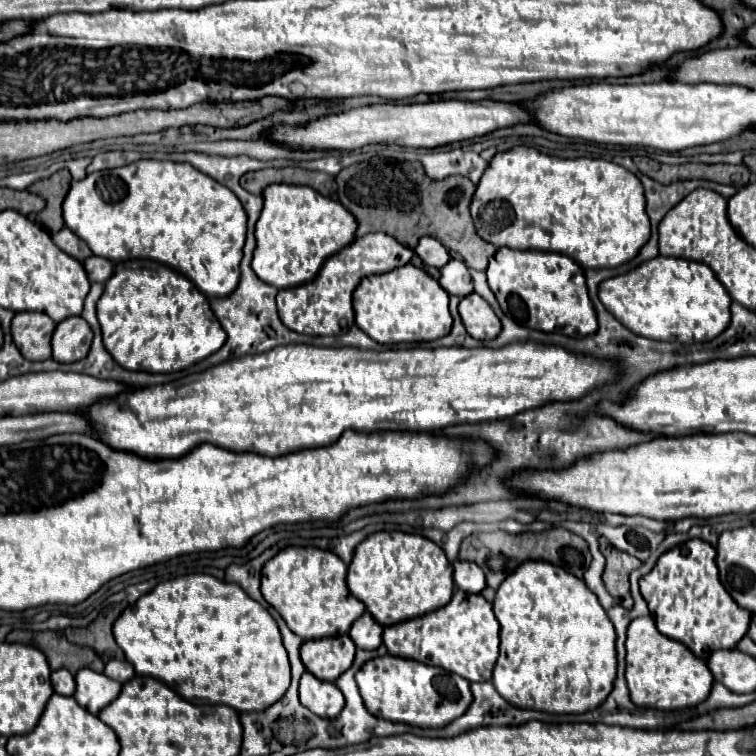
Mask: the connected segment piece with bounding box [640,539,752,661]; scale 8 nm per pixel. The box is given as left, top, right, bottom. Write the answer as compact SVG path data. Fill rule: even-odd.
M692 539L666 551L658 559L656 567L640 579L642 597L648 603L658 631L674 641L680 641L704 661L712 655L712 651L734 649L746 635L752 617L750 611L738 607L730 599L728 591L724 591L714 559L716 549L710 543Z

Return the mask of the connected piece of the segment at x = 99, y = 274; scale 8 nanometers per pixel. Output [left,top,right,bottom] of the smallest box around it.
[84,255,114,283]

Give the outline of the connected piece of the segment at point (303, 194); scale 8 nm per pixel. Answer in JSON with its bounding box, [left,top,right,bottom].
[252,185,356,289]

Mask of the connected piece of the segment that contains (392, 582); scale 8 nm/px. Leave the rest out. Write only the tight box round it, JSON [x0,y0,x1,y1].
[346,531,456,627]

